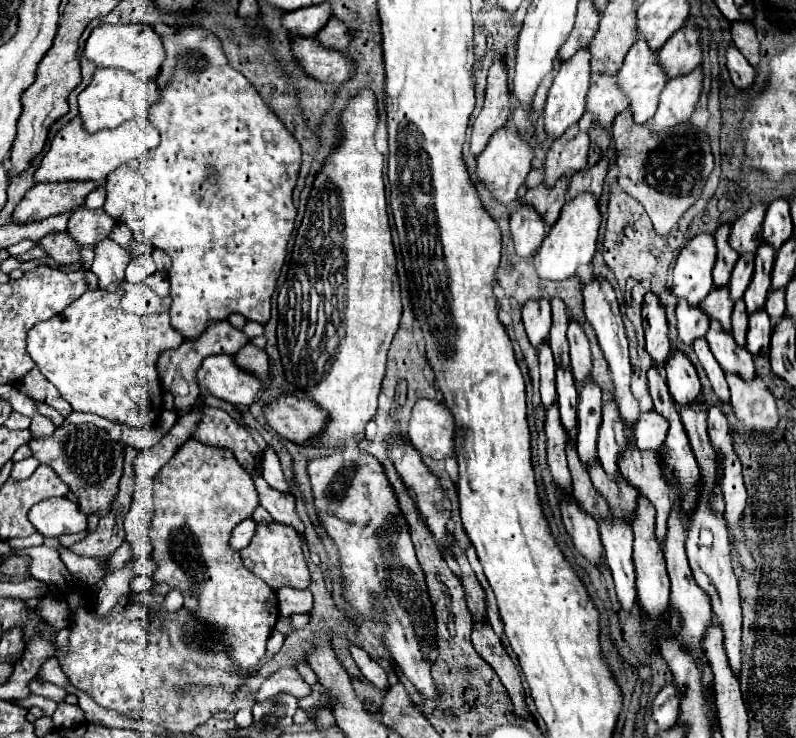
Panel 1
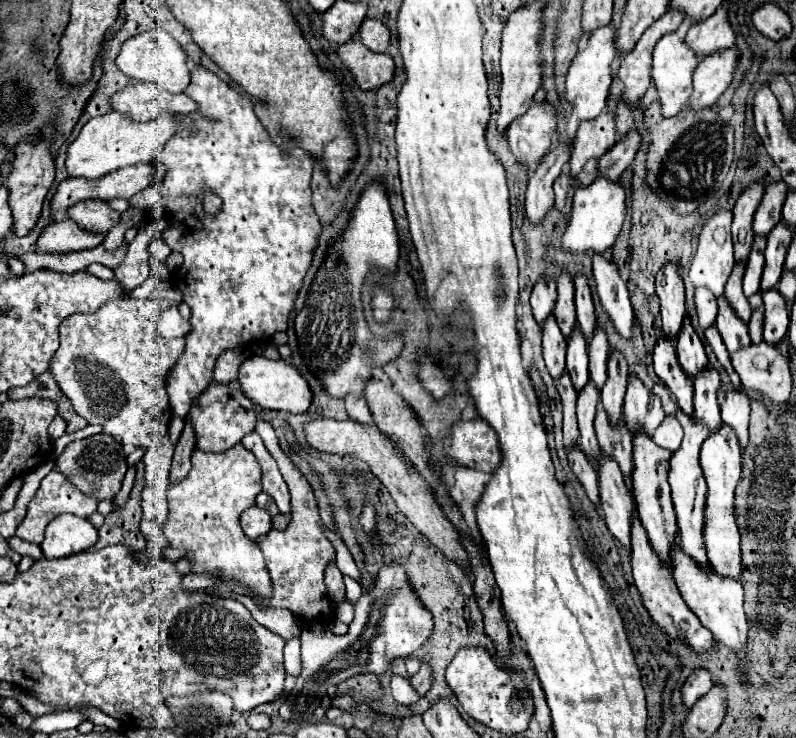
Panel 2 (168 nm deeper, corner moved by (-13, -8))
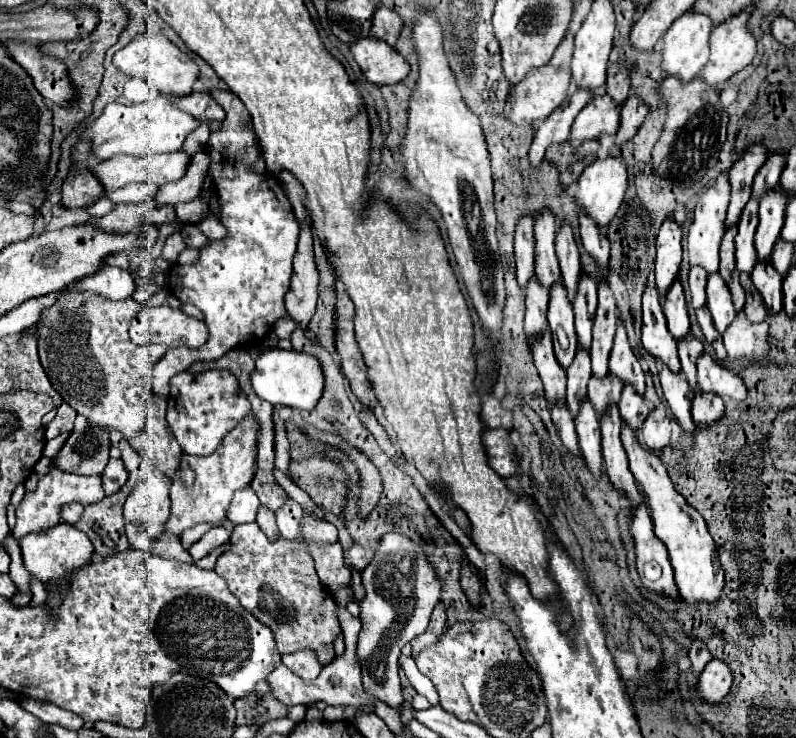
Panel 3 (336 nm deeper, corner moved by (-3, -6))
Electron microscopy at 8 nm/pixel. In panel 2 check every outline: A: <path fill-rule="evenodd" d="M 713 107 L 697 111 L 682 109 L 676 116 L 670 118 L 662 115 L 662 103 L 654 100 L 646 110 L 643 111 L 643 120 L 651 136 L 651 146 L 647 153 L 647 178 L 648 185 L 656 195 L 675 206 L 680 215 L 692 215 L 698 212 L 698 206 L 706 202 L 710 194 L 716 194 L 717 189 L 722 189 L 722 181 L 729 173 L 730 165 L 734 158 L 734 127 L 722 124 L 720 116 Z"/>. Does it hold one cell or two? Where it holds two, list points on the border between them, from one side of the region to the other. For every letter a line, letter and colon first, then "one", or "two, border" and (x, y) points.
A: one

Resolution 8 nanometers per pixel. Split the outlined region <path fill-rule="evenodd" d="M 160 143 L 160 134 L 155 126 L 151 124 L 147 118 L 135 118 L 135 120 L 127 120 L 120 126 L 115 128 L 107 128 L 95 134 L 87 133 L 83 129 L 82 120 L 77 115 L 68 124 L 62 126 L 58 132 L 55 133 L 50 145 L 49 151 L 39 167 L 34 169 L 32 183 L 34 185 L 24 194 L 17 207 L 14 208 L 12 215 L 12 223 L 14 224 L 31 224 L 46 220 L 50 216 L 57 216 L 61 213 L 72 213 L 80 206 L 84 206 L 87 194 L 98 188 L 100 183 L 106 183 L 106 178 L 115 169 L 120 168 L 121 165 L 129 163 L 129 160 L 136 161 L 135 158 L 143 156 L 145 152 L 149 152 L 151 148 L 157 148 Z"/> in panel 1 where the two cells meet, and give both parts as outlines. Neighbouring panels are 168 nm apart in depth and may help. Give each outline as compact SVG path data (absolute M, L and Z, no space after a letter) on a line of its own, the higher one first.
M77 115L55 133L51 148L43 156L39 167L34 169L32 183L83 183L86 181L106 183L107 176L115 169L129 163L129 160L136 161L135 158L143 156L151 148L157 148L159 143L159 131L147 118L127 120L120 126L93 134L83 129L82 120Z
M42 183L34 184L14 208L12 223L31 224L61 213L72 213L84 206L87 194L100 183Z

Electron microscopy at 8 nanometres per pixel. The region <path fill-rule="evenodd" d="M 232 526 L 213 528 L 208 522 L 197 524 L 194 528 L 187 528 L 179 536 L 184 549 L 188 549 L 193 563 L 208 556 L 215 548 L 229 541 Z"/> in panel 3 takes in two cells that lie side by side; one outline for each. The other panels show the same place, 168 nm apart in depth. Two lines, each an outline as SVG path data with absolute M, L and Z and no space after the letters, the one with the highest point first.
M204 522L202 524L197 524L194 528L187 528L187 530L184 530L184 532L182 532L183 534L179 536L184 549L191 548L192 544L198 542L198 540L211 529L213 529L213 526L208 524L208 522Z
M225 526L213 528L206 532L198 542L192 544L192 547L188 549L190 556L193 558L193 563L198 563L198 560L208 556L215 548L229 541L231 531L232 526Z

